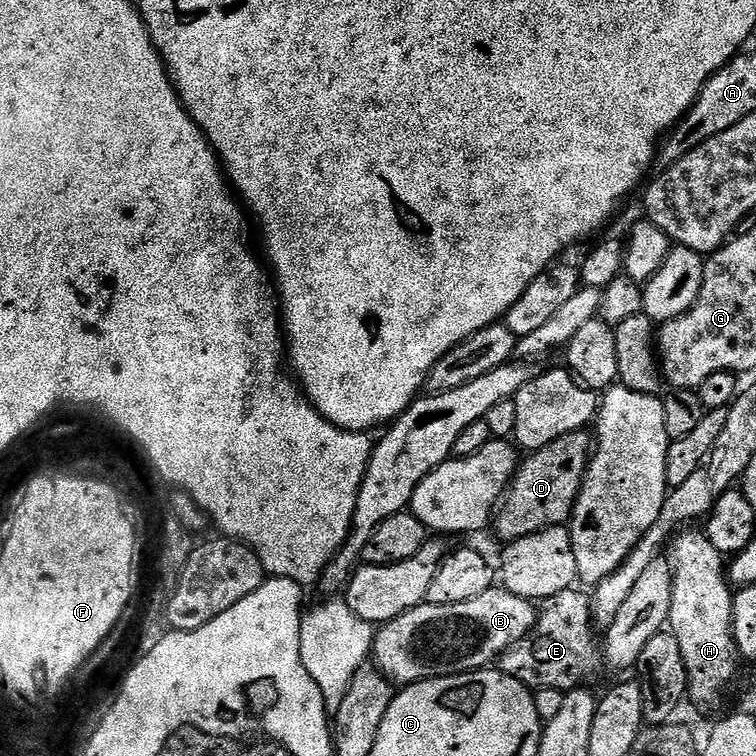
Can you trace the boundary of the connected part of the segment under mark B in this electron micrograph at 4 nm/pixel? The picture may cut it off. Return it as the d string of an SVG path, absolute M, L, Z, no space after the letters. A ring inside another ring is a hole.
M493 586L470 602L453 604L423 603L406 614L394 618L389 624L379 625L374 636L374 664L389 680L400 686L417 684L423 680L433 680L439 676L453 676L463 672L477 672L499 661L507 648L512 648L519 640L532 633L536 624L538 608L531 600L512 594L503 586Z

